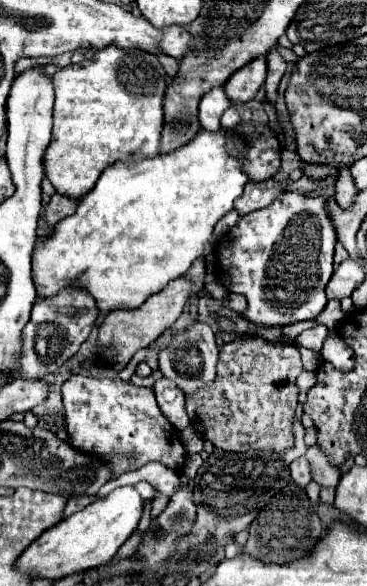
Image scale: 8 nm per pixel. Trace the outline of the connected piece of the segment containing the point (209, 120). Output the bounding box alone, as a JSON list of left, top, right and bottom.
[198,87,230,131]

